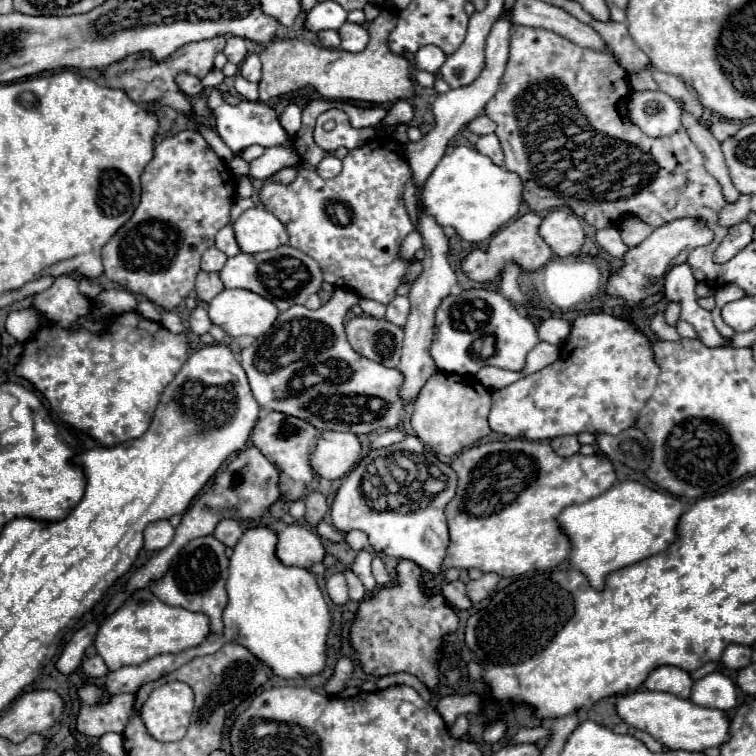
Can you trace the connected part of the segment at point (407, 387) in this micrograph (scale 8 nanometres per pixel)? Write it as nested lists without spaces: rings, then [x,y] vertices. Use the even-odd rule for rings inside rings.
[[[420,212],[420,224],[418,224],[418,232],[422,234],[424,238],[424,270],[422,274],[418,276],[418,280],[412,284],[410,292],[408,292],[408,298],[410,298],[410,304],[412,304],[412,310],[410,310],[410,316],[408,316],[408,322],[406,322],[406,338],[404,338],[404,346],[402,346],[402,358],[400,358],[400,364],[398,364],[398,370],[404,374],[404,384],[402,384],[402,398],[406,402],[414,400],[420,392],[420,388],[424,386],[424,382],[438,372],[432,356],[430,356],[430,344],[432,344],[432,334],[434,334],[434,314],[440,306],[440,302],[452,292],[452,288],[456,286],[456,274],[454,270],[450,268],[448,264],[448,238],[444,236],[444,230],[442,226],[436,224],[434,218],[426,216]]]

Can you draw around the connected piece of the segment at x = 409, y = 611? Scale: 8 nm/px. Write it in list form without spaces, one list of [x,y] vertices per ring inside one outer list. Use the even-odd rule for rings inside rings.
[[[402,560],[396,568],[398,584],[380,588],[370,600],[360,602],[358,616],[350,630],[352,646],[356,648],[366,674],[376,678],[408,672],[420,678],[430,690],[438,686],[438,660],[442,656],[442,636],[458,628],[456,610],[442,594],[426,592],[422,586],[422,570],[410,560]]]

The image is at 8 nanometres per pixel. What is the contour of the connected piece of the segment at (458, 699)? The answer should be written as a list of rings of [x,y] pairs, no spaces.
[[[450,694],[444,700],[438,700],[436,712],[444,718],[446,726],[452,728],[458,716],[476,712],[480,708],[480,698],[476,694]]]

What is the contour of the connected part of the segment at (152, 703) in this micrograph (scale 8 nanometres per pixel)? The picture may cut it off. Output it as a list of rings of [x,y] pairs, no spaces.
[[[166,682],[154,688],[142,706],[148,732],[160,742],[184,738],[194,708],[192,688],[184,682]]]

